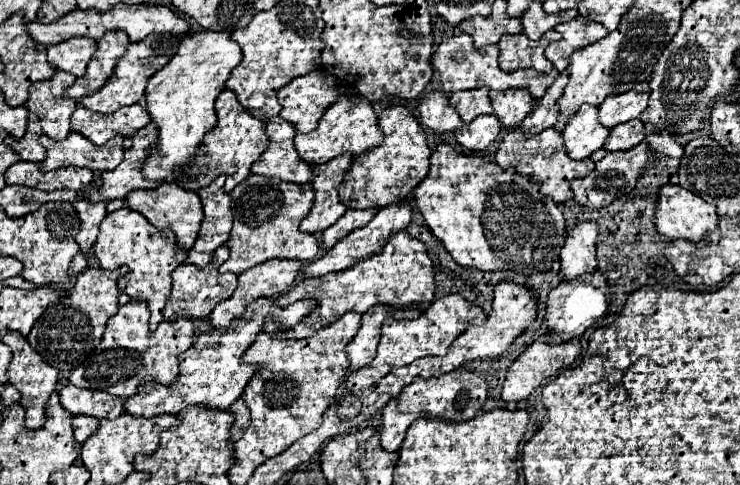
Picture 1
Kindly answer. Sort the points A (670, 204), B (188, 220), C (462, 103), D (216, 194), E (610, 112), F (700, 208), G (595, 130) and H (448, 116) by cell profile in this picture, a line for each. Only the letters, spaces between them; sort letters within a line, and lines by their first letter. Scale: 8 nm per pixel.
A F
B
C
D
E
G
H

